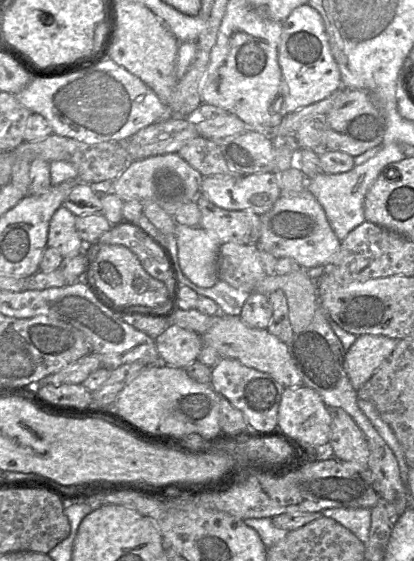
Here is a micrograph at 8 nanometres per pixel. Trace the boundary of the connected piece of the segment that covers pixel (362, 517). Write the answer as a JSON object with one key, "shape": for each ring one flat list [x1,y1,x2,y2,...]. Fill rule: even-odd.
{"shape":[[329,508,322,516,331,518,350,530,364,544,369,540,371,509,368,508]]}

